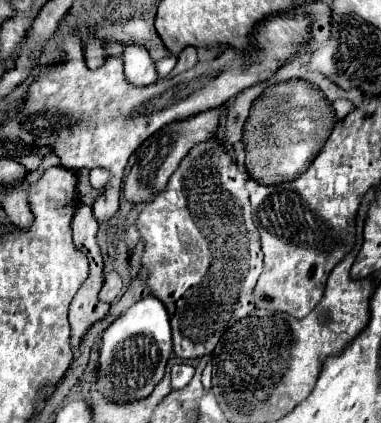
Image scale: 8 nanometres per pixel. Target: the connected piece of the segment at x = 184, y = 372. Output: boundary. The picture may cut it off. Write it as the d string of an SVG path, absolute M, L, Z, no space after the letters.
M190 364L172 366L172 388L184 388L194 376L194 368Z

